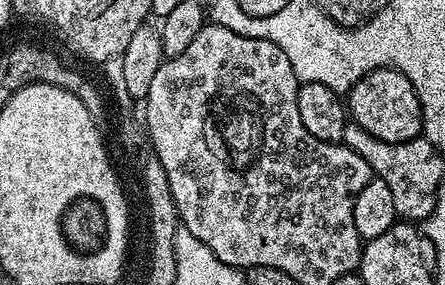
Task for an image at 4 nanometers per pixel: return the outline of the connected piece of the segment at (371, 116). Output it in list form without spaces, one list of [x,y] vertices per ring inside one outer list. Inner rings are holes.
[[[383,69],[371,73],[351,89],[348,94],[348,113],[353,124],[364,127],[364,131],[368,131],[368,135],[376,139],[384,139],[384,143],[417,141],[422,133],[422,104],[416,95],[414,84],[396,69]]]

